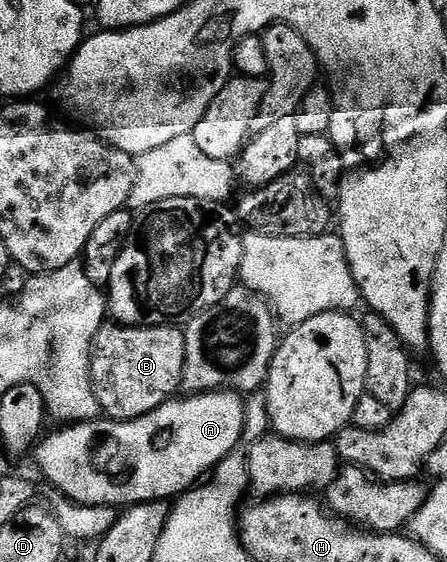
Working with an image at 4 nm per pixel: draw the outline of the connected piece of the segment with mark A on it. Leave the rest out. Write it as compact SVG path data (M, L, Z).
M212 391L210 393L197 393L194 395L183 395L178 399L166 401L161 407L149 411L149 415L141 415L132 421L112 421L110 419L96 419L91 421L80 421L68 424L60 433L48 432L40 440L33 450L33 458L39 464L39 469L63 492L62 496L76 505L110 505L112 507L130 507L133 505L145 505L148 501L167 501L178 499L189 489L196 488L218 467L220 463L228 460L231 453L243 441L243 428L245 427L246 407L244 398L234 391Z

